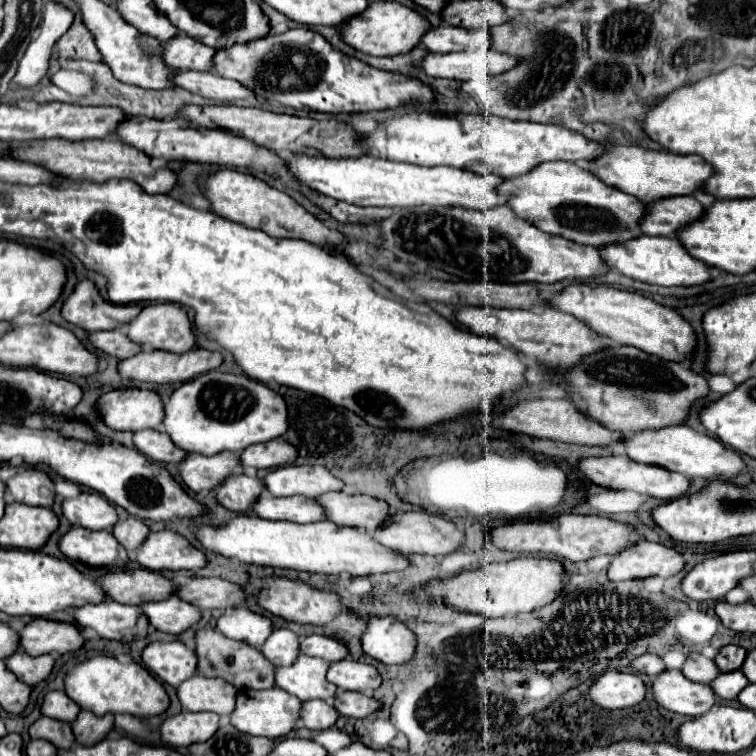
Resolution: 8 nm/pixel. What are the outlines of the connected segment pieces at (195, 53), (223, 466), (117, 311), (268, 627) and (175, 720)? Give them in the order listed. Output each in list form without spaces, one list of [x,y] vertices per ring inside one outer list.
[[[186,34],[164,42],[164,60],[180,70],[198,70],[198,72],[212,72],[214,70],[214,48],[208,48]]]
[[[220,452],[214,456],[188,454],[188,458],[180,464],[180,478],[192,492],[214,490],[238,468],[240,456],[234,452]]]
[[[82,280],[72,296],[64,302],[62,316],[88,332],[98,332],[128,326],[136,314],[140,314],[140,310],[142,306],[138,304],[120,306],[106,302],[94,282]]]
[[[236,608],[224,612],[224,616],[218,620],[216,626],[222,634],[226,634],[232,640],[242,640],[250,644],[252,648],[260,648],[264,640],[272,634],[272,622],[270,618],[256,614],[248,608]]]
[[[180,712],[162,722],[162,742],[180,748],[194,742],[206,742],[218,730],[218,714],[212,712]]]

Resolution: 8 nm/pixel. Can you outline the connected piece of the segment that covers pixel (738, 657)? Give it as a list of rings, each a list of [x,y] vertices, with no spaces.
[[[724,646],[720,650],[720,654],[716,656],[716,664],[720,666],[722,672],[734,672],[734,670],[740,670],[740,666],[744,664],[744,658],[746,658],[746,650],[744,648],[736,648],[736,646]]]

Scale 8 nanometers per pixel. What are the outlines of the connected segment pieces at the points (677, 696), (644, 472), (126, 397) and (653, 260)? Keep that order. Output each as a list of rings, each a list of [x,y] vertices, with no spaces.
[[[666,670],[654,678],[654,698],[670,712],[684,716],[700,716],[718,704],[714,690],[708,684],[690,682],[680,670]]]
[[[602,456],[602,458],[584,458],[580,460],[580,470],[598,486],[604,488],[614,488],[614,490],[634,490],[652,498],[662,498],[662,500],[674,500],[684,496],[690,490],[692,480],[684,474],[664,470],[660,466],[648,466],[648,464],[638,464],[630,460],[628,456]]]
[[[112,390],[98,400],[100,414],[112,430],[158,428],[164,420],[164,402],[152,390]]]
[[[642,236],[634,238],[632,242],[610,246],[610,248],[598,248],[602,258],[610,264],[610,268],[616,268],[624,276],[630,276],[634,280],[646,282],[646,284],[658,284],[658,286],[700,286],[712,280],[710,268],[690,256],[680,240],[666,238],[666,236]]]

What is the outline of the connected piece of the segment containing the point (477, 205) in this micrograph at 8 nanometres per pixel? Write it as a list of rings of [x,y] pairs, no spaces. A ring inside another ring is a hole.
[[[290,156],[286,158],[290,164],[290,170],[294,176],[310,186],[312,190],[318,190],[330,198],[356,204],[356,206],[392,206],[392,208],[404,208],[404,206],[462,206],[468,210],[494,210],[496,206],[502,206],[508,202],[508,196],[502,196],[498,192],[498,186],[504,182],[502,176],[496,174],[476,174],[472,170],[462,168],[448,168],[448,166],[418,166],[408,162],[396,162],[396,160],[384,160],[376,156],[360,156],[360,158],[324,158],[324,156]]]

